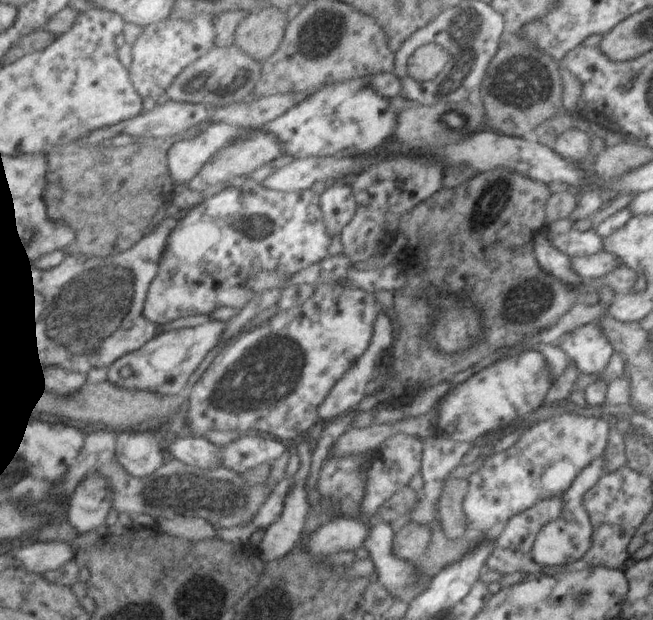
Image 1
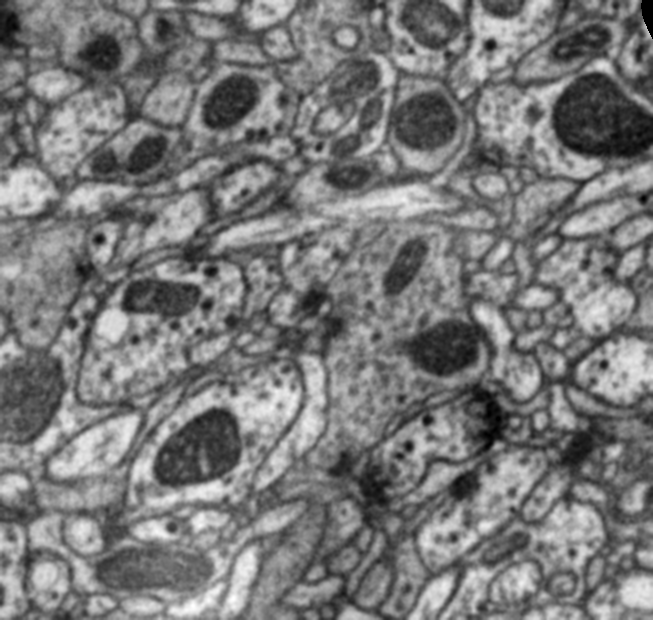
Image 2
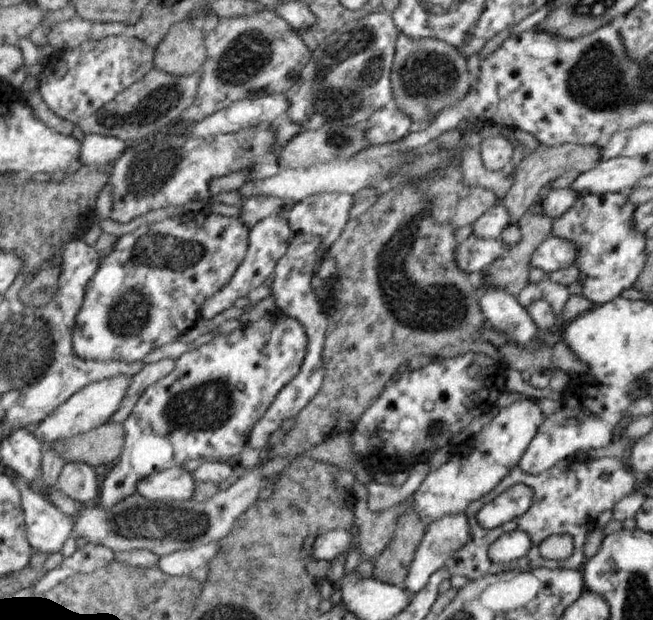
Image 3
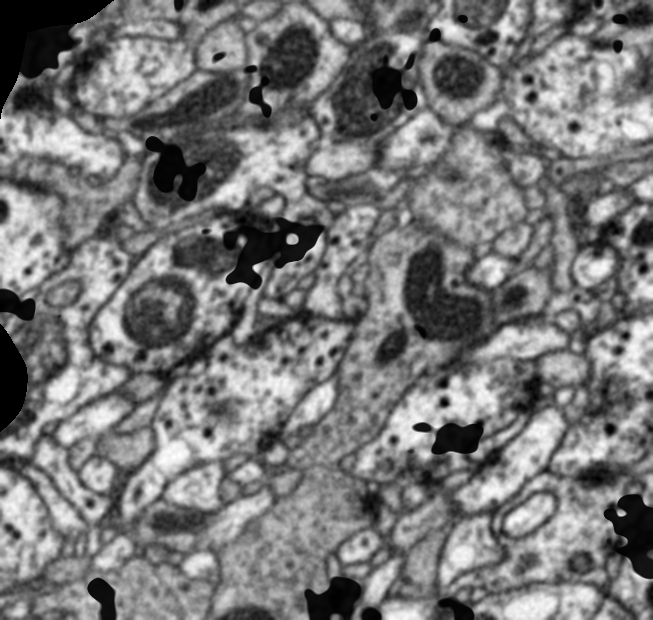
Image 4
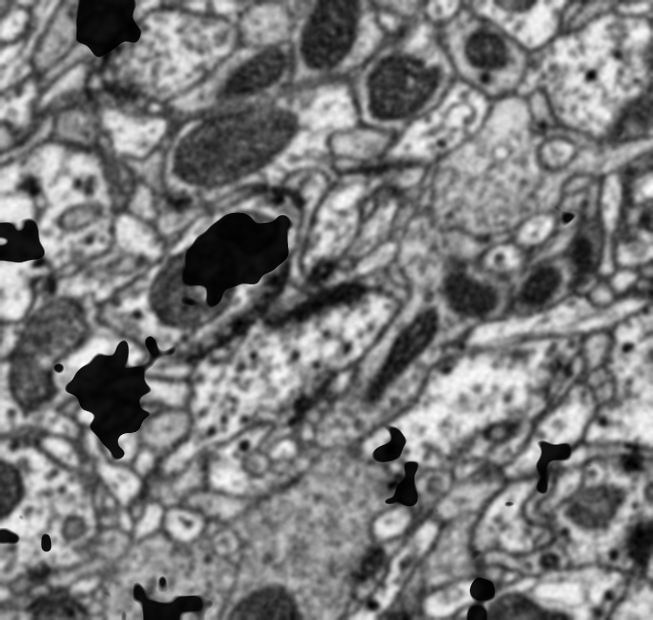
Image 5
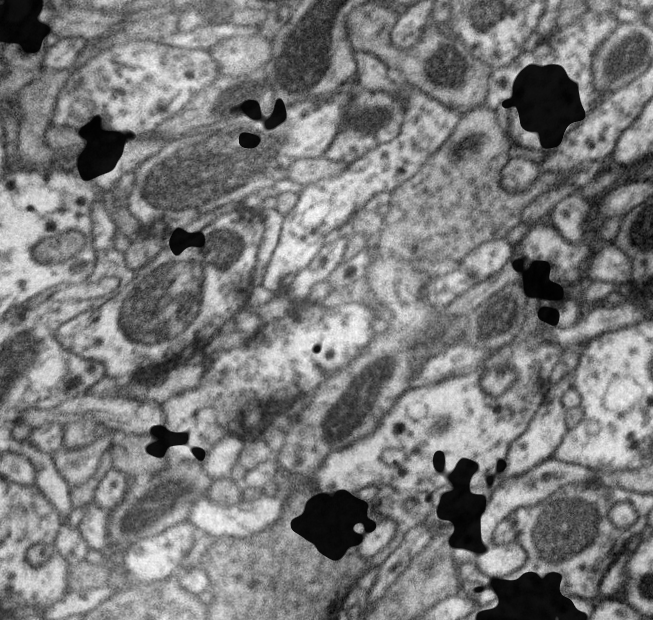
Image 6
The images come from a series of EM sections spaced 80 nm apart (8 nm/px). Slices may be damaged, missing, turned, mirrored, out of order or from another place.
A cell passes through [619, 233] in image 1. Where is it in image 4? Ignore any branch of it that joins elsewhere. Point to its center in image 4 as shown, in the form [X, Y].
[645, 238]

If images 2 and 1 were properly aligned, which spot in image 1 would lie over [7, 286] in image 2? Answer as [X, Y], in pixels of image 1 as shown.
[84, 196]

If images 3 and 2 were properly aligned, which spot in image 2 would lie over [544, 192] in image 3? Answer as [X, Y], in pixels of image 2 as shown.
[539, 230]

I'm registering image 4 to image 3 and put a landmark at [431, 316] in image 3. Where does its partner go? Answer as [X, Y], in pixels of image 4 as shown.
[461, 326]

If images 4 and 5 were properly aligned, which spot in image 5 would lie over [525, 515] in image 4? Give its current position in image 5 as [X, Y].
[555, 497]

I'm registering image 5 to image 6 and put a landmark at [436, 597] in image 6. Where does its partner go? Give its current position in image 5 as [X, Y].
[460, 580]

